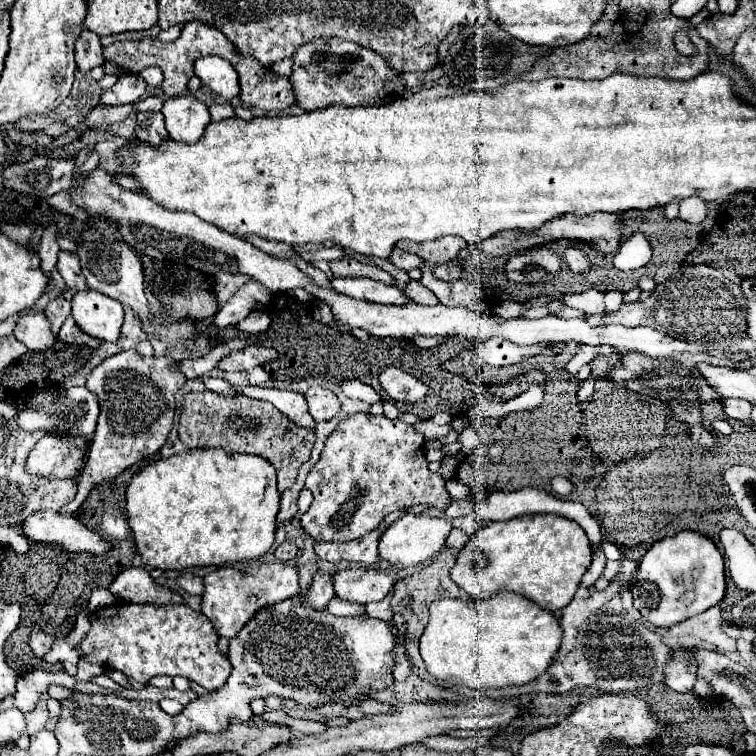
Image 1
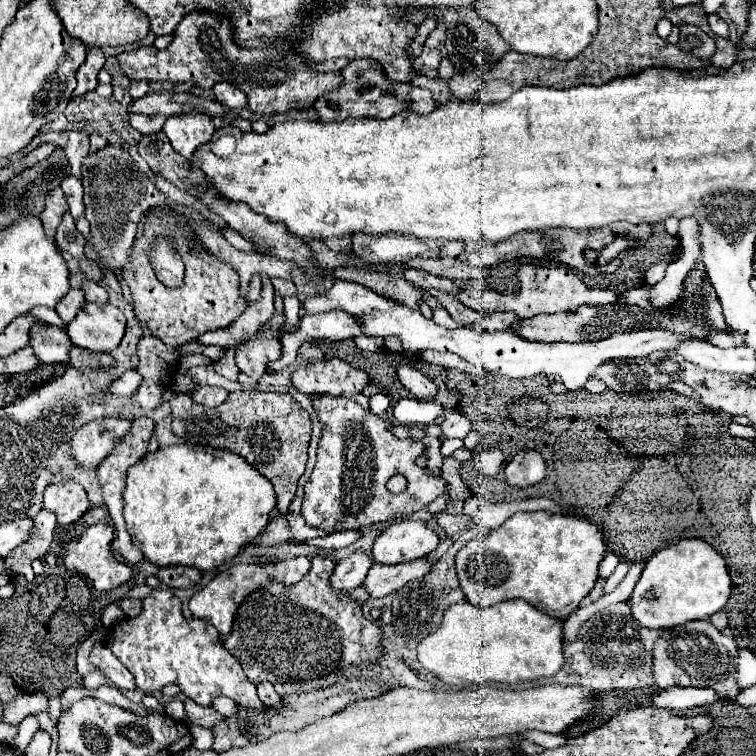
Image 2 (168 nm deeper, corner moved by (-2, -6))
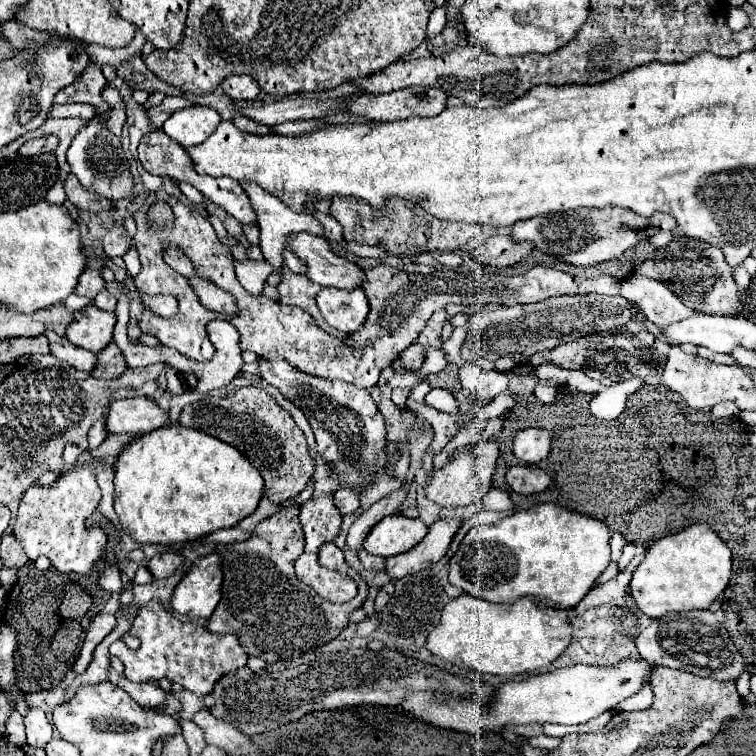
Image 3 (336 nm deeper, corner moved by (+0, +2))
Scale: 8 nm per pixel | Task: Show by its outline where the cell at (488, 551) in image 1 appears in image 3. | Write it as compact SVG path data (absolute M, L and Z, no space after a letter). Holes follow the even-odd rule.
M544 502L518 510L492 526L474 526L466 532L458 552L450 558L450 582L464 592L486 602L514 602L522 596L534 596L542 604L568 610L574 608L594 586L596 578L610 564L610 532L606 524Z

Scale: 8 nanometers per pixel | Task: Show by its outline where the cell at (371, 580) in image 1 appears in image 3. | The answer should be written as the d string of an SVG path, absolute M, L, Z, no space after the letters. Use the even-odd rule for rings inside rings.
M438 520L436 524L430 526L426 538L420 544L416 544L410 552L386 558L386 574L392 580L398 580L406 574L414 574L432 566L448 552L448 546L458 526L460 526L458 520Z

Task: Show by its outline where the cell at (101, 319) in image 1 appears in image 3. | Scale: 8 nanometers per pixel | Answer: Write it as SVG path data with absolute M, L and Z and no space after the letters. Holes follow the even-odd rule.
M92 304L74 312L72 324L66 328L66 338L74 346L80 346L90 352L100 352L112 342L114 326L116 314L104 312Z

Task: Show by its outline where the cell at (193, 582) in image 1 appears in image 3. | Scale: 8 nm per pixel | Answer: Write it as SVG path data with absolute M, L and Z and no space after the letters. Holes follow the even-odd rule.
M162 552L156 554L152 560L148 560L148 570L152 572L154 578L168 578L172 576L184 562L184 556L178 552Z

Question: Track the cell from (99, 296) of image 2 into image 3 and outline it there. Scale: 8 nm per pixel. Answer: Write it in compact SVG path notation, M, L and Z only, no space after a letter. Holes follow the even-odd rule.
M104 288L104 290L94 298L94 304L96 304L98 308L102 308L102 310L114 310L114 306L116 306L116 296L110 294L108 288Z

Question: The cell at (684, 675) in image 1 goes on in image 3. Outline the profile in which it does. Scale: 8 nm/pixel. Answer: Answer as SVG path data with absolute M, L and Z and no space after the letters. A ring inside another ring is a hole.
M710 610L666 614L660 620L652 620L652 624L636 638L636 648L648 664L668 666L724 682L738 682L746 668L746 662L728 636L728 630Z

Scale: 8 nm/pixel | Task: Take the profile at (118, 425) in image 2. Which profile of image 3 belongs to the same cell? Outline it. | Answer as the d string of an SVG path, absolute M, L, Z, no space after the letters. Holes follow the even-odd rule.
M126 398L126 400L114 400L108 404L106 414L106 432L108 434L142 434L152 432L156 428L166 426L168 414L158 408L154 400L148 398Z

